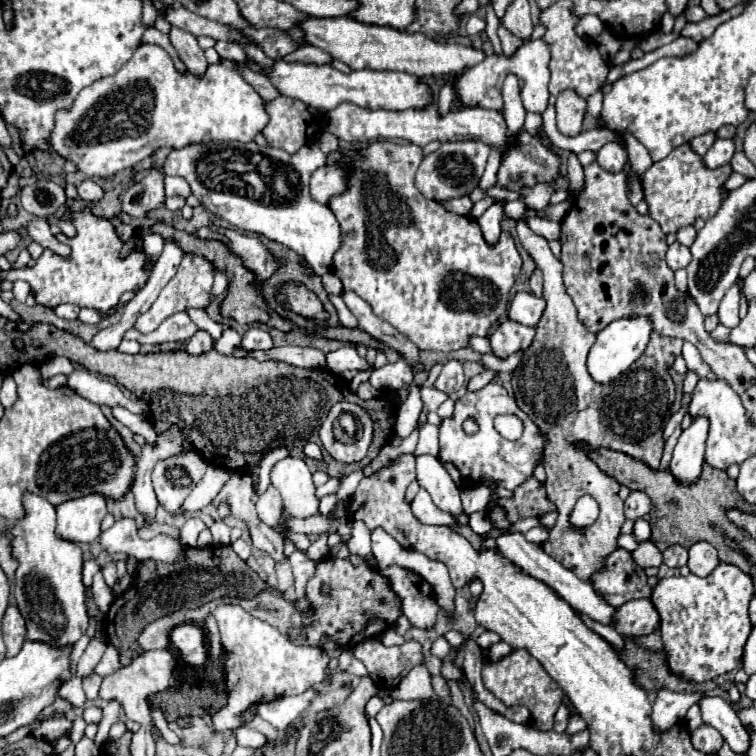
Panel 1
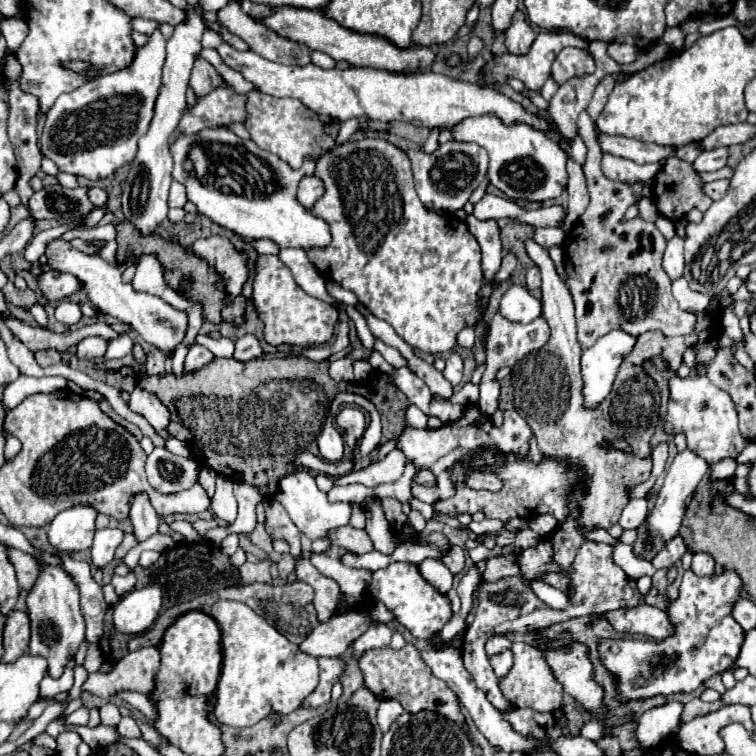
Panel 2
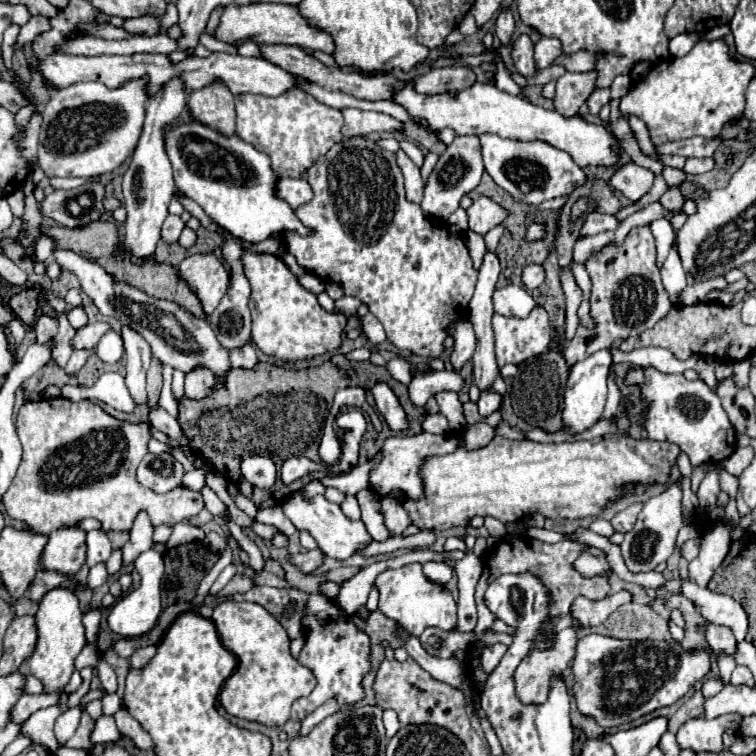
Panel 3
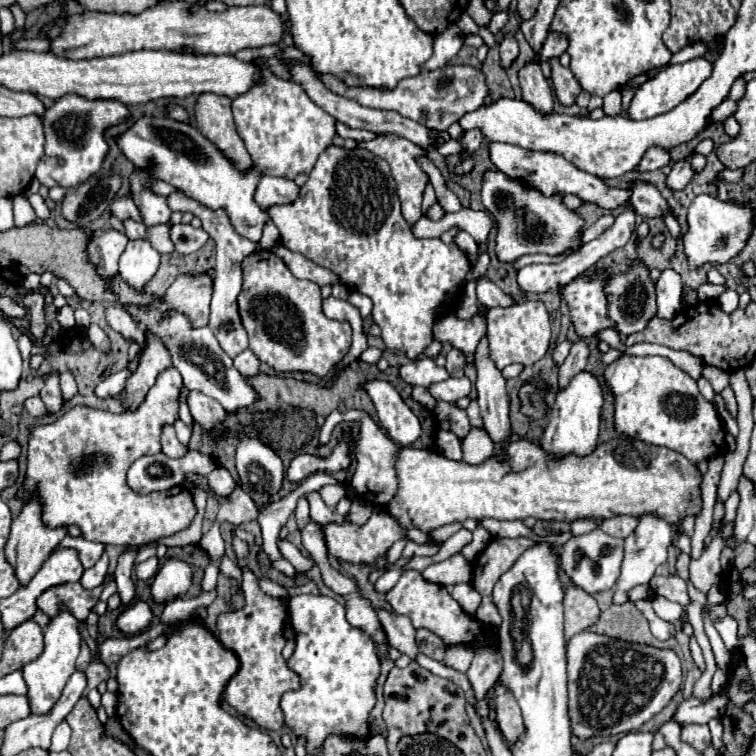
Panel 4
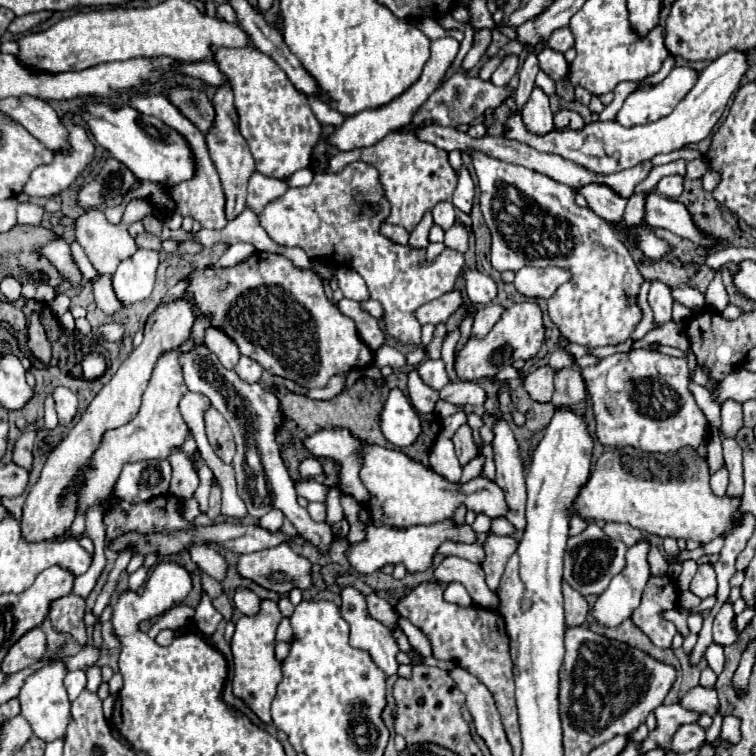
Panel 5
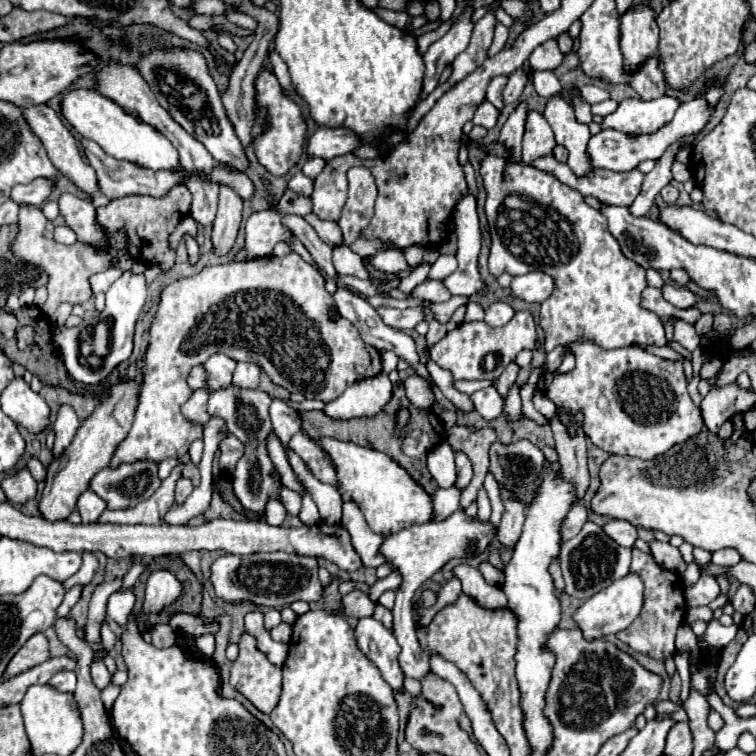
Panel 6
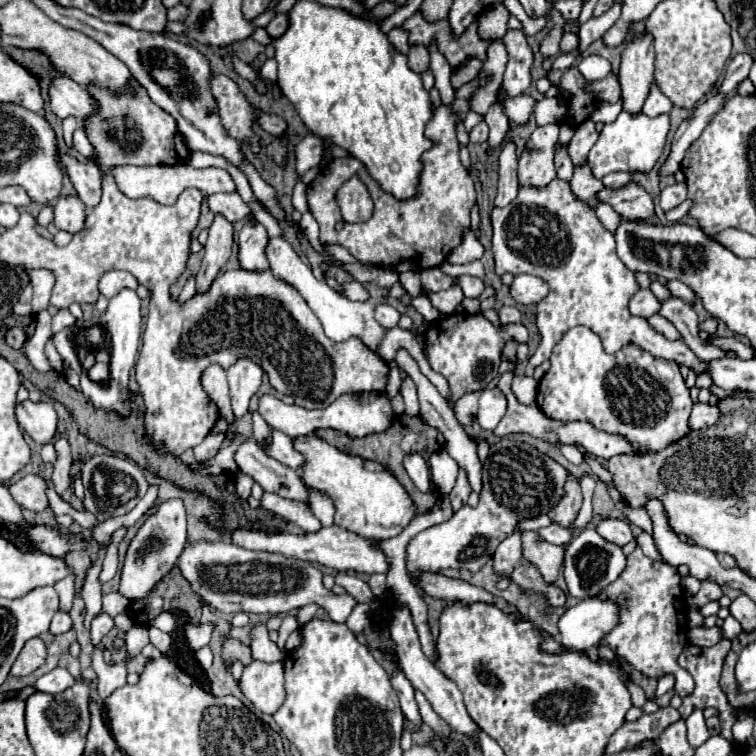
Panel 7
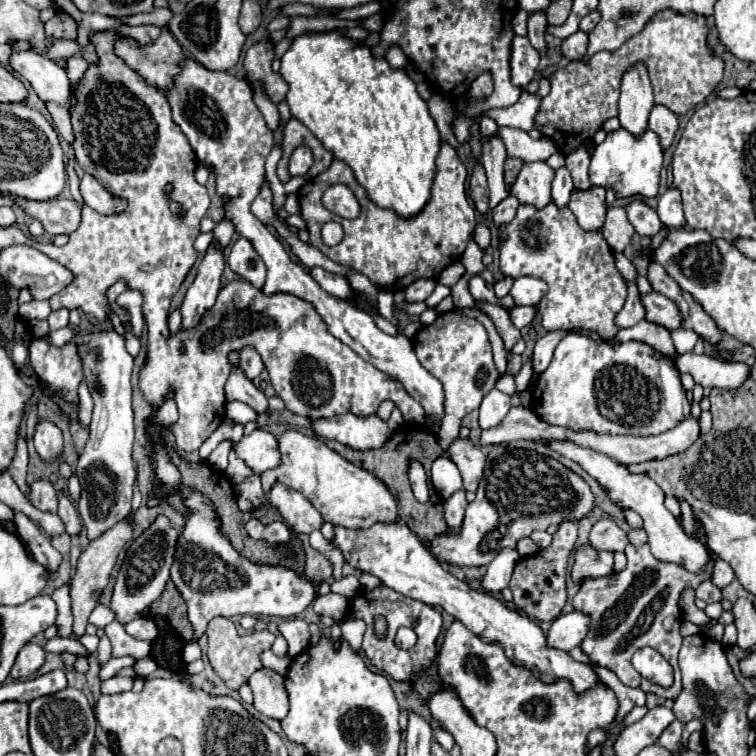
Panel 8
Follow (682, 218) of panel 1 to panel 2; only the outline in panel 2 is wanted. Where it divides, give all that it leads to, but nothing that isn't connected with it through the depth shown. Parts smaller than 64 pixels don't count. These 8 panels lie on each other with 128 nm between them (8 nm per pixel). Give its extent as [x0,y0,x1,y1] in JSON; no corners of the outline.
[654,156,712,220]

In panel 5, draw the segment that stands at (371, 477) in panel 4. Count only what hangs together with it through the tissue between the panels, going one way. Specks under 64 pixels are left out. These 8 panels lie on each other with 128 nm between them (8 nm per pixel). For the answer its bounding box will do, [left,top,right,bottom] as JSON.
[302,428,368,504]

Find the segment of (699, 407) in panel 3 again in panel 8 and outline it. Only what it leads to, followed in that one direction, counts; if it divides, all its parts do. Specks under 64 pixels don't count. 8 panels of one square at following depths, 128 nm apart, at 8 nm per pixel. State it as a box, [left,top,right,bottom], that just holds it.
[530,334,690,436]

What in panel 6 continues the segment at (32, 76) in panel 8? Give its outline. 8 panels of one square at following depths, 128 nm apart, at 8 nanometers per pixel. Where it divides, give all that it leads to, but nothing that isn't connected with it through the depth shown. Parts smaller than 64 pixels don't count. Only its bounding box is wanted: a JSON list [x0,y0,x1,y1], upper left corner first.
[60,88,178,170]

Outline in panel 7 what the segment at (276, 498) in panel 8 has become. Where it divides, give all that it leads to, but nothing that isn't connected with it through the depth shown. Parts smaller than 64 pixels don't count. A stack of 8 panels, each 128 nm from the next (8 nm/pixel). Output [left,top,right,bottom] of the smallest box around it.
[234,442,308,504]

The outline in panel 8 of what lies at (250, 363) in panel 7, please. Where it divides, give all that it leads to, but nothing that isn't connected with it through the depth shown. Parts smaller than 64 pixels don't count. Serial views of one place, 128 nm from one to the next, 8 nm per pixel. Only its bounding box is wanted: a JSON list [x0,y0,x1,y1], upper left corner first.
[240,346,264,380]

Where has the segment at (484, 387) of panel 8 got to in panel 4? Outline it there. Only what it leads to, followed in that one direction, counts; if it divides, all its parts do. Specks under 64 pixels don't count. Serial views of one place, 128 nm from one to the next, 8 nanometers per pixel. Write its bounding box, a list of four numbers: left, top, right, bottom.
[400,302,550,386]

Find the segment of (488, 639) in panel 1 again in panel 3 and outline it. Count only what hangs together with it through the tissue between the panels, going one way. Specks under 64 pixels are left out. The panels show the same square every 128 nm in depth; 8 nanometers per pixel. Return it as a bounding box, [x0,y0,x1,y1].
[480,644,508,674]

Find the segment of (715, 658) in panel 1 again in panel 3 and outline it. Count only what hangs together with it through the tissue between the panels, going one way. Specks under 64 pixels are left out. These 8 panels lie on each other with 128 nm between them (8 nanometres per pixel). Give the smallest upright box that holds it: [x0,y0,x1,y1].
[572,622,736,728]

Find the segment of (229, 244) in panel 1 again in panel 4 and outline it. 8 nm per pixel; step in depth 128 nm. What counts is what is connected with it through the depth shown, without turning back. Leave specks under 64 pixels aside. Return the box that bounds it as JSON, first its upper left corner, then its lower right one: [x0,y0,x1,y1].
[158,274,212,328]

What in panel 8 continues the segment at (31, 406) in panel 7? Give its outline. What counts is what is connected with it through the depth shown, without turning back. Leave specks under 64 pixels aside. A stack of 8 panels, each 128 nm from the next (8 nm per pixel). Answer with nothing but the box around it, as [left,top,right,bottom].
[34,420,62,462]

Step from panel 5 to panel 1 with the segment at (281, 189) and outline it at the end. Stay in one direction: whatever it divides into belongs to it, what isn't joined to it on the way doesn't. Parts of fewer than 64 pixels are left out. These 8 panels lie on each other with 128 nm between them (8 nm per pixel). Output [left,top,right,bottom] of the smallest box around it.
[310,164,346,204]

